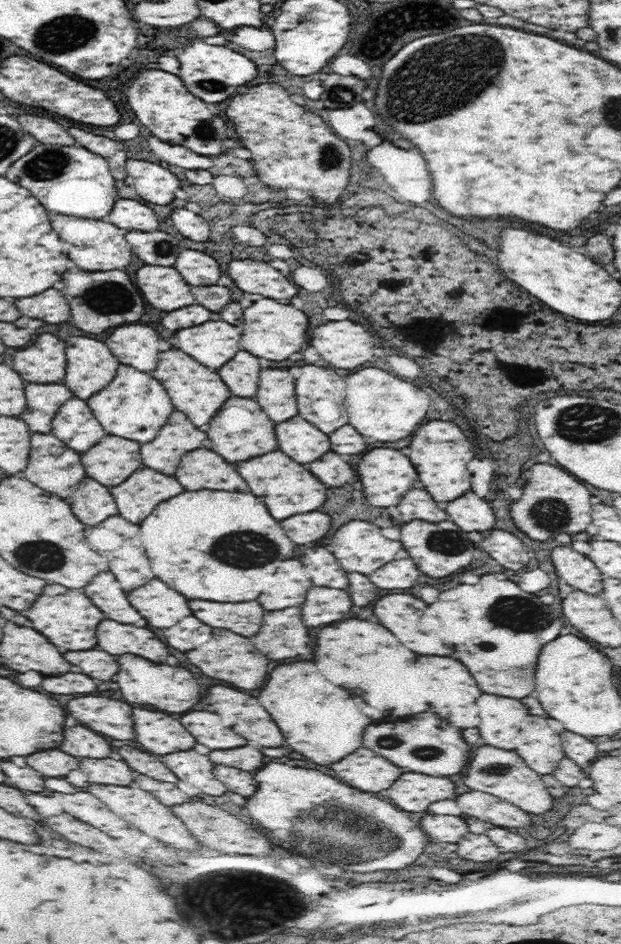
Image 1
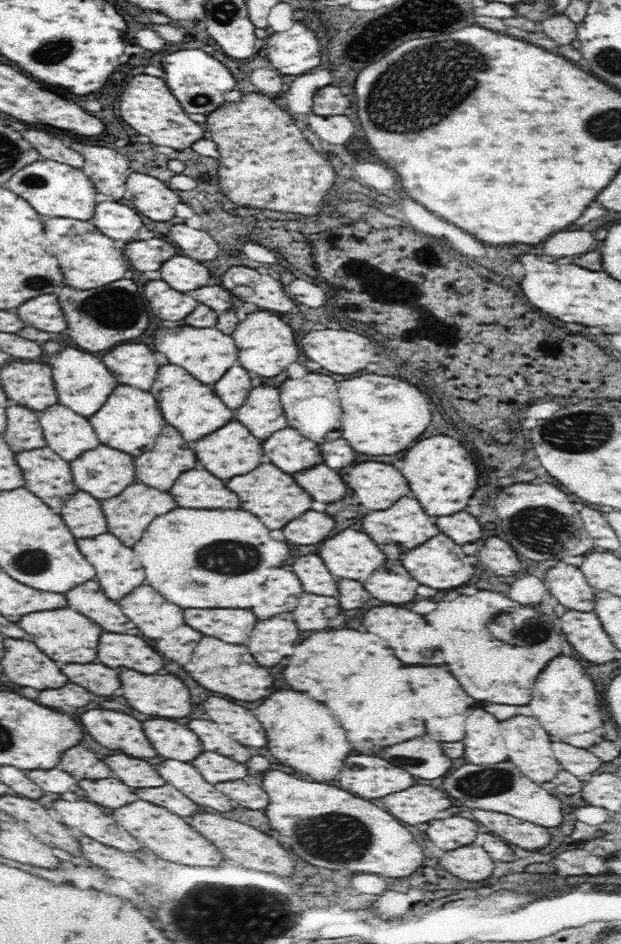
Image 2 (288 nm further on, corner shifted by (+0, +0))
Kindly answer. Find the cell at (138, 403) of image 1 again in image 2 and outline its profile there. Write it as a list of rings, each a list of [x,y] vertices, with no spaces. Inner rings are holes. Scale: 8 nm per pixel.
[[[130,384],[118,386],[114,390],[114,394],[108,398],[108,402],[96,414],[90,416],[90,424],[94,426],[102,444],[116,448],[120,452],[132,454],[134,458],[138,458],[144,452],[150,452],[154,448],[158,432],[162,432],[168,426],[154,396],[150,392],[142,392],[140,388],[134,388]]]

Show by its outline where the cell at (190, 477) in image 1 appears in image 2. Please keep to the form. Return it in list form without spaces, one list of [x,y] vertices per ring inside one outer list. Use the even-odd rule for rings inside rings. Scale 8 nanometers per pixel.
[[[198,466],[178,476],[170,494],[180,508],[192,510],[240,510],[242,500],[236,492],[228,490],[226,482]]]

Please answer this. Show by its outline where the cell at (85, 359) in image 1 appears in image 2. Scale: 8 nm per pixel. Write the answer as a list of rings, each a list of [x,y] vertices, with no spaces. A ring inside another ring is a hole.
[[[66,348],[66,350],[50,356],[48,364],[52,368],[58,404],[68,406],[70,410],[74,410],[86,418],[96,414],[108,402],[108,398],[114,394],[114,390],[120,386],[120,382],[114,380],[114,374],[104,366],[102,358],[96,358],[92,352],[84,352],[80,348],[78,350]]]

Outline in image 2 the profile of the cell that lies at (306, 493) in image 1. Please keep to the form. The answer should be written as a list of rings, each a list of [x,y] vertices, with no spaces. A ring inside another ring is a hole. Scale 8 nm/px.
[[[260,464],[256,470],[242,474],[242,476],[234,476],[226,482],[228,490],[236,492],[242,500],[242,510],[252,512],[254,516],[258,516],[270,530],[282,530],[290,520],[298,518],[300,514],[304,514],[306,510],[312,508],[312,500],[310,496],[294,482],[294,478],[290,474],[284,474],[282,470],[278,470],[276,464]]]

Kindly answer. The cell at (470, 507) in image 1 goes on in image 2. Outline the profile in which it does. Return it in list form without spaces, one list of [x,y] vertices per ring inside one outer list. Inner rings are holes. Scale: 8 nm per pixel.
[[[464,510],[450,514],[450,516],[438,516],[438,518],[434,518],[434,524],[438,524],[440,532],[450,536],[460,546],[464,546],[468,542],[482,542],[480,520]]]

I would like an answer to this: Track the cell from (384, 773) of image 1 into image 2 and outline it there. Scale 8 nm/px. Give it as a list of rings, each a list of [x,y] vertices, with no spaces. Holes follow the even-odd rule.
[[[348,756],[336,786],[358,798],[384,798],[414,786],[414,776],[404,768],[376,756]]]

